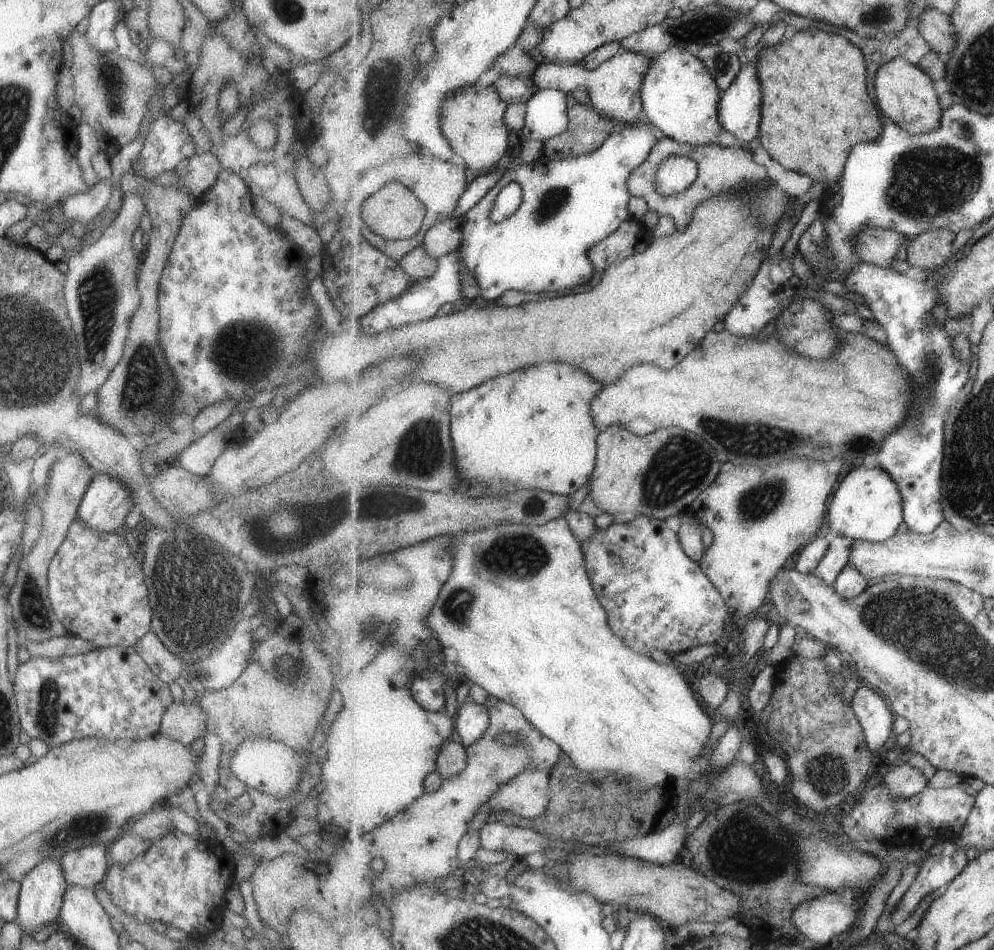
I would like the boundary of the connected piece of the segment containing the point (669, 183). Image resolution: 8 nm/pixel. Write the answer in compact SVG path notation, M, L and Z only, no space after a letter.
M676 155L668 157L661 164L654 184L667 198L674 198L692 187L700 173L699 164L693 158Z

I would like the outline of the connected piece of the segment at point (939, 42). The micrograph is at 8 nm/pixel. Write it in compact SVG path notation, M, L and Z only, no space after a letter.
M923 5L921 34L930 44L932 50L952 56L957 49L959 36L957 26L951 15L938 9Z

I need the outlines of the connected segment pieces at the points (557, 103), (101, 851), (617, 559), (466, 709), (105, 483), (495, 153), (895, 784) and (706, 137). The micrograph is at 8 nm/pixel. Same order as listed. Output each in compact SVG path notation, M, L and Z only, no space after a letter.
M541 89L528 102L527 123L522 130L523 139L541 140L543 143L564 134L570 126L570 92Z
M98 844L71 850L59 863L67 883L85 889L92 889L103 881L111 866L108 847Z
M642 515L627 523L615 520L605 530L598 529L592 538L585 540L583 549L590 578L593 579L601 604L609 612L615 634L634 650L643 655L664 650L673 656L702 644L713 644L718 652L726 648L730 640L730 634L726 635L726 624L738 621L723 592L706 574L701 563L686 552L681 535L668 526L666 519Z
M471 698L461 705L456 736L466 746L479 741L490 728L491 710Z
M98 473L84 493L82 502L77 510L78 519L98 532L119 532L124 530L124 519L135 508L135 500L130 489L118 479Z
M468 85L453 97L443 108L443 129L450 139L459 160L475 174L484 174L496 168L510 148L510 130L506 113L511 104L493 85Z
M910 760L907 763L899 761L884 776L884 781L889 784L890 790L893 792L893 800L909 799L924 792L929 787L928 780L924 771L914 766Z
M680 47L656 56L643 85L645 117L661 128L668 137L681 143L711 145L720 142L725 130L721 119L724 92L709 66L695 54Z

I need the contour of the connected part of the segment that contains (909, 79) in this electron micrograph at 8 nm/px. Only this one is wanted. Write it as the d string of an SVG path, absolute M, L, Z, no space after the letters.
M896 57L878 71L876 84L876 100L883 114L892 117L910 134L931 133L944 125L945 110L940 106L940 96L934 88L934 79L922 66L914 66L904 57Z

